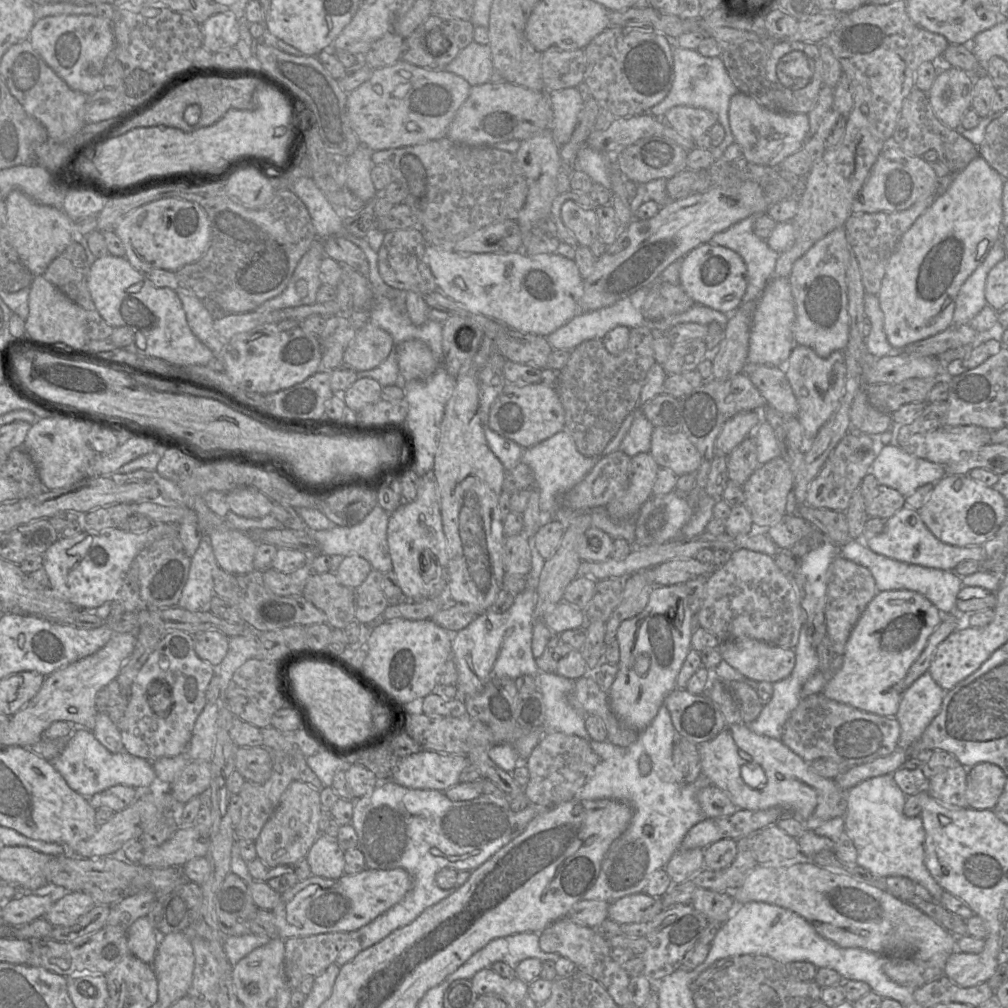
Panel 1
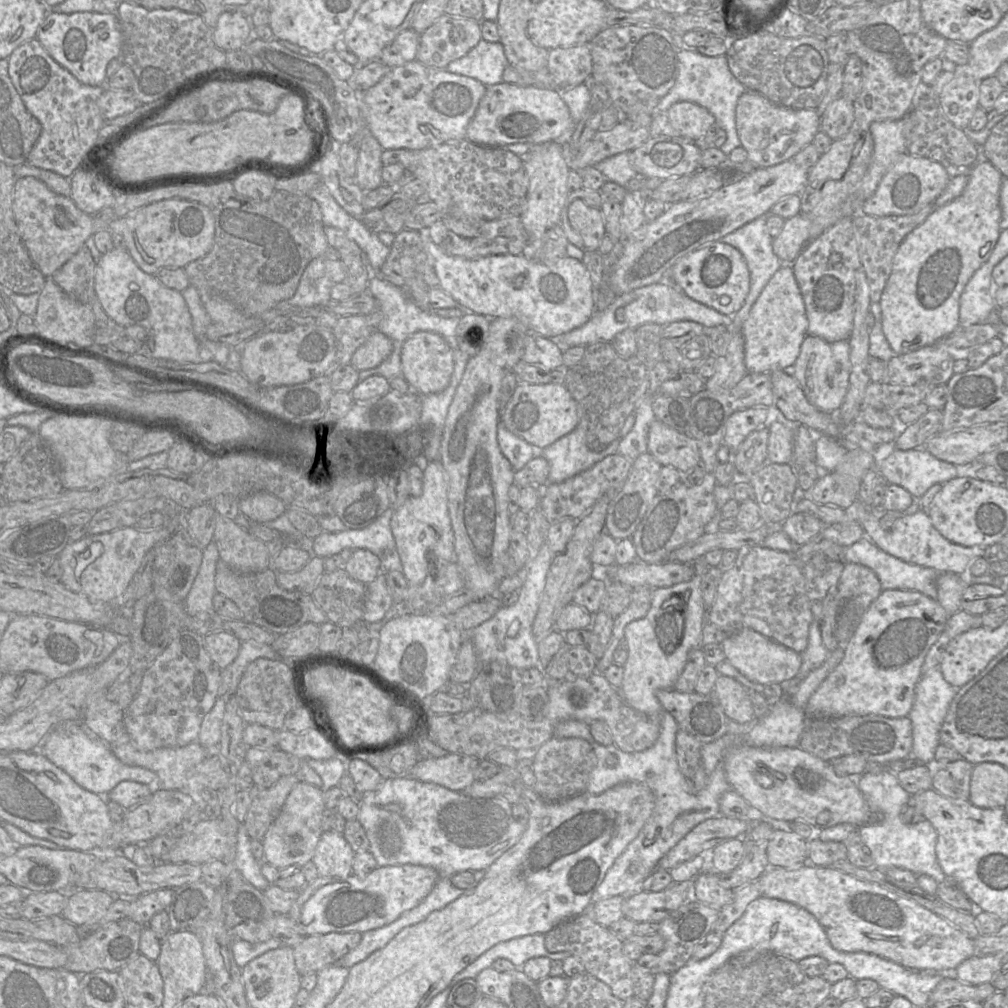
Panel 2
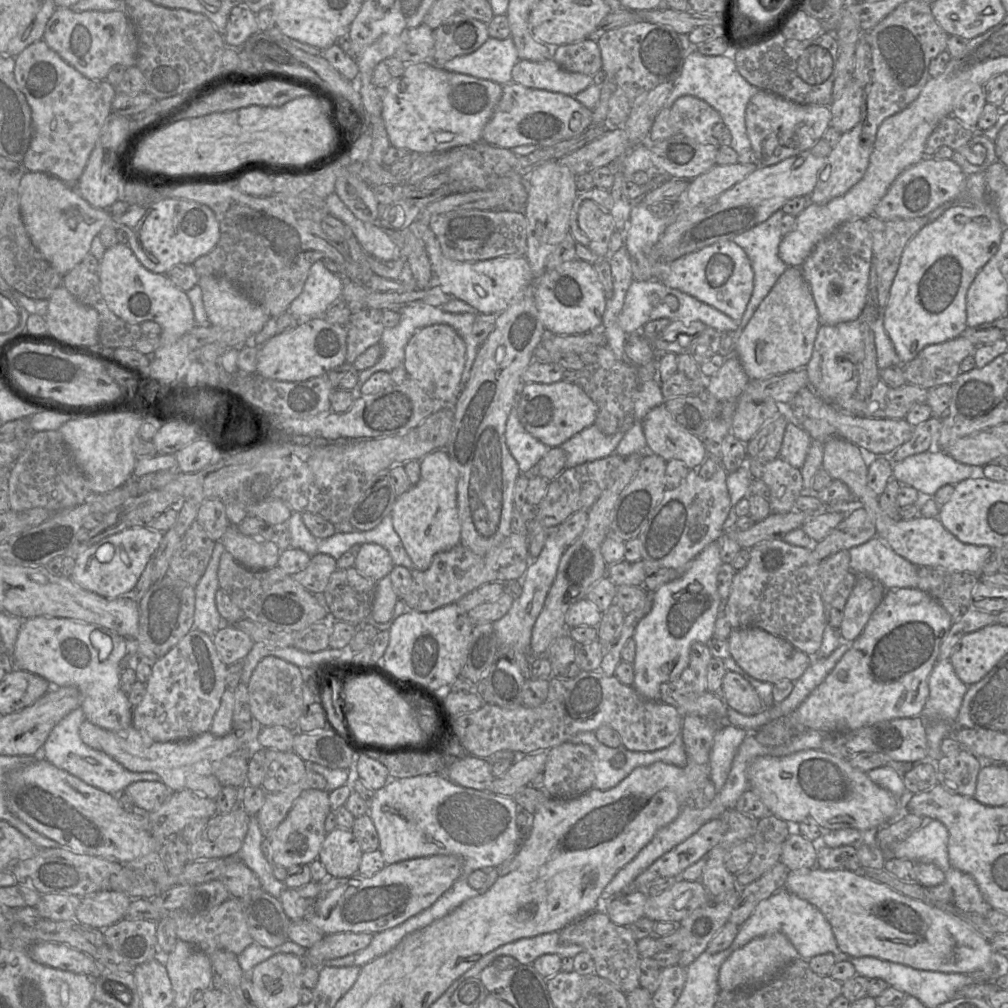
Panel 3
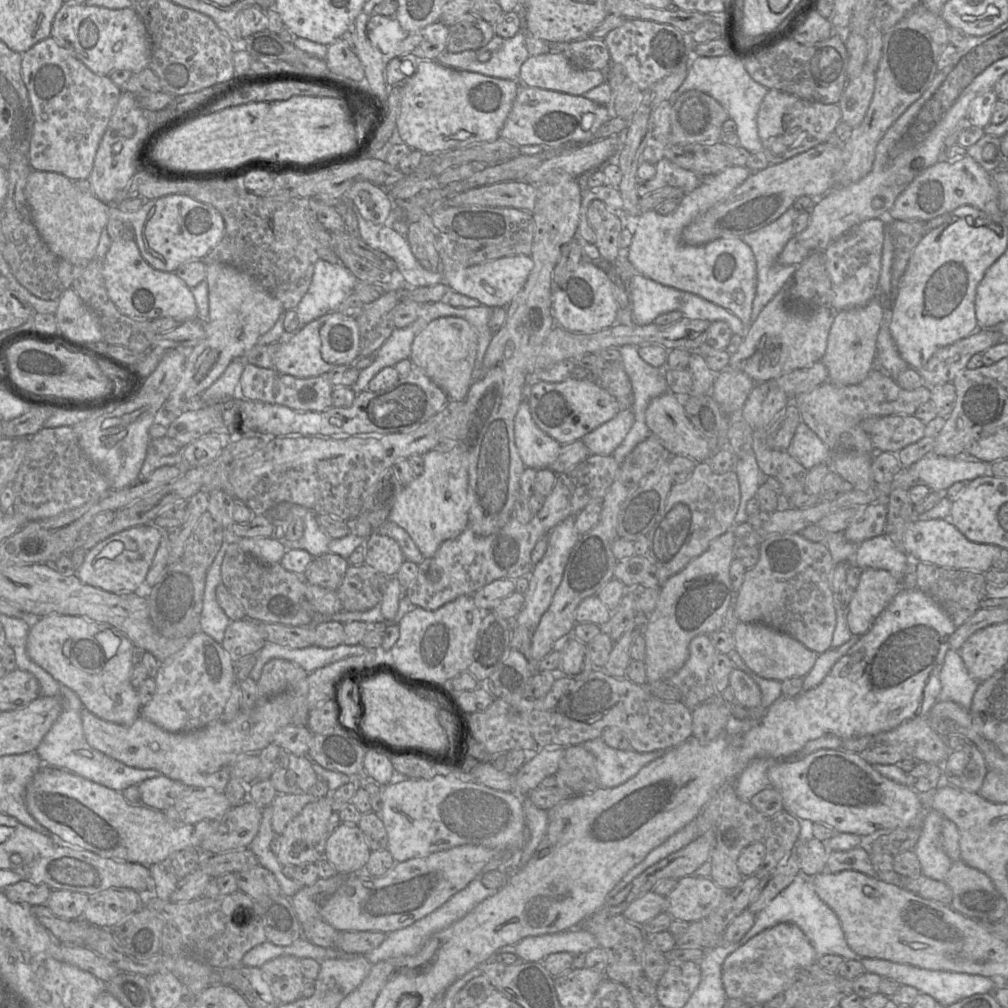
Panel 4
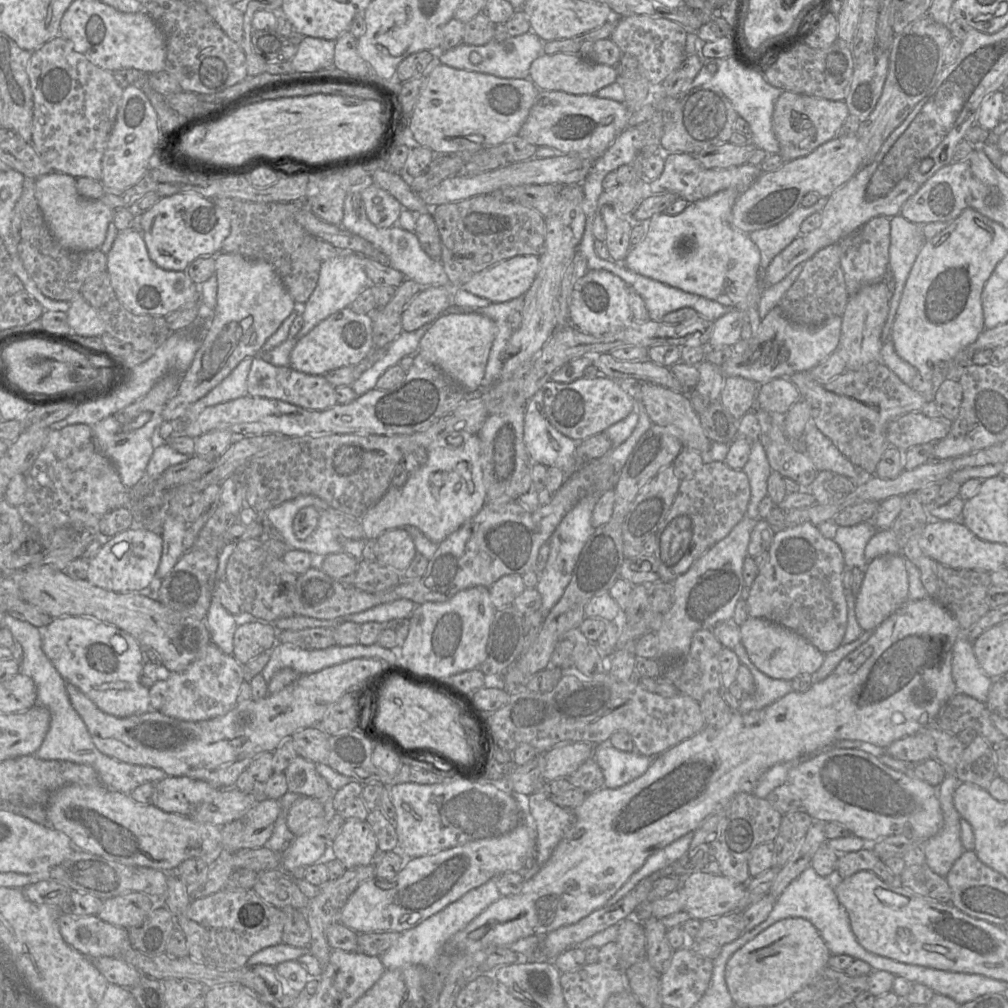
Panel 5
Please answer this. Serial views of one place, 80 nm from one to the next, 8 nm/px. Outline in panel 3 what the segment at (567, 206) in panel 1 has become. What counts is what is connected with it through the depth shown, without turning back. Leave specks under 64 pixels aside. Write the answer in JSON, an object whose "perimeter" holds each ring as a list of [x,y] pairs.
{"perimeter":[[[585,200],[578,211],[578,225],[590,240],[590,250],[606,257],[610,238],[617,231],[613,217],[592,200]]]}

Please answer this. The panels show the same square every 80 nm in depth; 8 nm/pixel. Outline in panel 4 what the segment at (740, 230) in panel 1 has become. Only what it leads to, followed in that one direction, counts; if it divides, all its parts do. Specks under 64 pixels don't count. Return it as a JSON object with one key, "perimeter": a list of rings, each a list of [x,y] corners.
{"perimeter":[[[791,207],[772,223],[740,237],[752,249],[757,265],[757,287],[752,305],[751,323],[757,319],[767,303],[790,284],[796,273],[799,265],[781,265],[778,262],[778,256],[793,237],[793,224],[801,213],[802,211]]]}

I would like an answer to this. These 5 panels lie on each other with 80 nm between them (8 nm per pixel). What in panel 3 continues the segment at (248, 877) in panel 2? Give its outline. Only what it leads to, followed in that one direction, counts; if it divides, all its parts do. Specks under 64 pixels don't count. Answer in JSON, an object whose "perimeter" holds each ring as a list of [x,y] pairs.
{"perimeter":[[[251,817],[247,834],[237,857],[258,877],[261,888],[277,898],[286,886],[283,881],[277,880],[273,875],[272,864],[266,859],[261,849],[264,836],[260,830],[258,821]]]}

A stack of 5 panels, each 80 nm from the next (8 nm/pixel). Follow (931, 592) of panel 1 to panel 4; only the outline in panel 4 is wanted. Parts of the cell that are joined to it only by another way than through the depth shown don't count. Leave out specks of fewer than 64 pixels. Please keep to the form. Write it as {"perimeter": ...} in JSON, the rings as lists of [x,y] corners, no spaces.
{"perimeter":[[[883,533],[859,544],[854,564],[864,570],[867,568],[888,571],[895,579],[902,581],[912,560],[896,547],[888,534]]]}

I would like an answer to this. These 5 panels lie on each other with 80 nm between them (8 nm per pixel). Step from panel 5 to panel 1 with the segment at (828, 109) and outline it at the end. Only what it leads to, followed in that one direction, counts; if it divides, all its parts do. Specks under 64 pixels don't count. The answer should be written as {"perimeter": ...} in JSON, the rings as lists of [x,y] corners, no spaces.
{"perimeter":[[[737,92],[729,103],[729,125],[732,134],[749,162],[777,167],[782,160],[802,149],[809,135],[805,113],[778,113],[764,108],[748,95]]]}

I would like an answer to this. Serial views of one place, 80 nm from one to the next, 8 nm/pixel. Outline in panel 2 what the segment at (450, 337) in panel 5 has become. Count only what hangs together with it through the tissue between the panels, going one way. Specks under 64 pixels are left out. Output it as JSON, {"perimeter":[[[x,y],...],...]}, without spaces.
{"perimeter":[[[415,332],[402,345],[401,370],[410,388],[421,396],[441,392],[449,385],[454,370],[454,349],[440,334]]]}

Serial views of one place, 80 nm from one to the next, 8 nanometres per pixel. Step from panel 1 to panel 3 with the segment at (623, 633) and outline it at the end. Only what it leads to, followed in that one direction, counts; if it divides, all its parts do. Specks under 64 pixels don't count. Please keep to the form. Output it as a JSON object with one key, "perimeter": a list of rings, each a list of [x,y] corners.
{"perimeter":[[[712,542],[692,560],[679,578],[652,592],[652,609],[639,621],[632,637],[636,644],[632,686],[642,697],[659,700],[660,685],[678,678],[689,664],[691,645],[694,642],[707,644],[712,638],[715,622],[724,605],[717,586],[722,564],[719,544]]]}

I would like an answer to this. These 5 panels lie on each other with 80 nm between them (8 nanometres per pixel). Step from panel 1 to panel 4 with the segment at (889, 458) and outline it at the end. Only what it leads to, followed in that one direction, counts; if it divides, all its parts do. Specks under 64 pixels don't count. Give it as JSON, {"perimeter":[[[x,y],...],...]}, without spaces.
{"perimeter":[[[930,453],[907,469],[912,469],[919,482],[928,486],[931,492],[939,492],[946,491],[960,481],[969,482],[981,476],[993,476],[991,464]]]}

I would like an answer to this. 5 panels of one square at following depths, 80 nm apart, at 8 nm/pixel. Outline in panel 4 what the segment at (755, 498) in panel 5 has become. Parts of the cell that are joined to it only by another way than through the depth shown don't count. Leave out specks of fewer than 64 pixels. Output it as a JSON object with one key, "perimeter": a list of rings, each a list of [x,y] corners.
{"perimeter":[[[753,451],[739,459],[735,473],[740,486],[740,506],[735,516],[735,524],[747,523],[749,515],[746,513],[747,502],[754,498],[757,490],[767,477],[758,467]]]}

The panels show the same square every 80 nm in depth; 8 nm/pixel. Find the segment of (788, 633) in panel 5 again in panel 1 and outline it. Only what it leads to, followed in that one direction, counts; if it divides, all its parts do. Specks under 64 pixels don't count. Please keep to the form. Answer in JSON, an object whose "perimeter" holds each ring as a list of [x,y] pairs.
{"perimeter":[[[742,637],[720,643],[722,659],[745,677],[774,683],[790,675],[795,665],[793,649]]]}

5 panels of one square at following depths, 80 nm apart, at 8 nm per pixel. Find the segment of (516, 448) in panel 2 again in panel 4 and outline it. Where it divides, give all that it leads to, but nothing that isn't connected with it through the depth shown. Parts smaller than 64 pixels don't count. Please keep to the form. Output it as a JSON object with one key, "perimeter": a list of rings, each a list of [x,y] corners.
{"perimeter":[[[523,399],[514,421],[514,437],[526,468],[548,468],[558,457],[562,445],[534,422],[528,401]]]}

